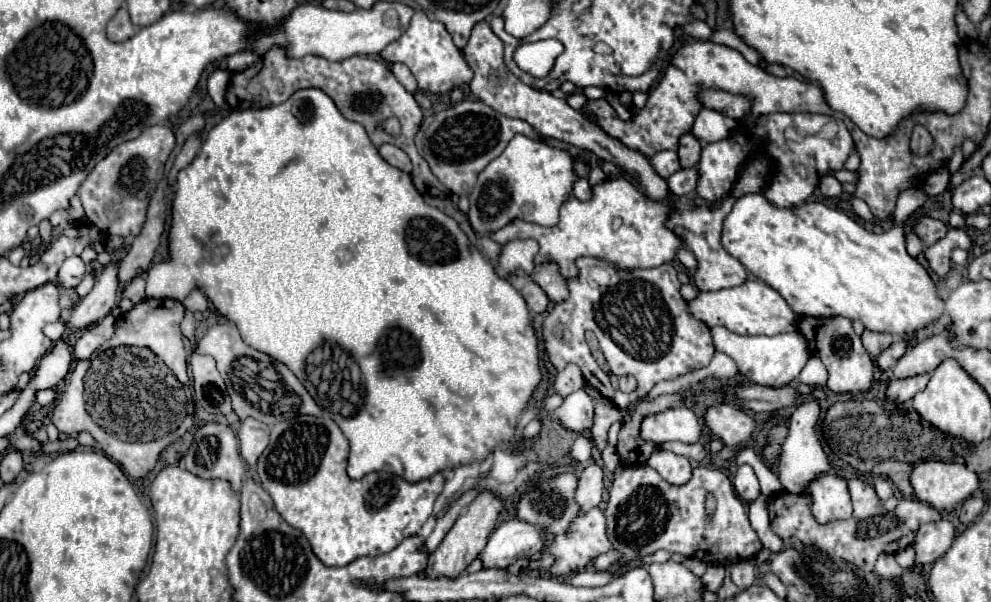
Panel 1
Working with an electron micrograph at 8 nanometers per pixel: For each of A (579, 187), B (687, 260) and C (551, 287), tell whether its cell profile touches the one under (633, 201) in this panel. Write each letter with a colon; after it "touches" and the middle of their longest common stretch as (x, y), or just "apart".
A: touches (582, 199)
B: touches (678, 251)
C: touches (556, 264)

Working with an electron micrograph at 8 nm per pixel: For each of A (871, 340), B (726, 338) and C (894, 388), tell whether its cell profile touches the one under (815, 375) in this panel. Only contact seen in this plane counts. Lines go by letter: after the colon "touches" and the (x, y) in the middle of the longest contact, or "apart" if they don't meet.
A: apart
B: touches (802, 367)
C: apart

